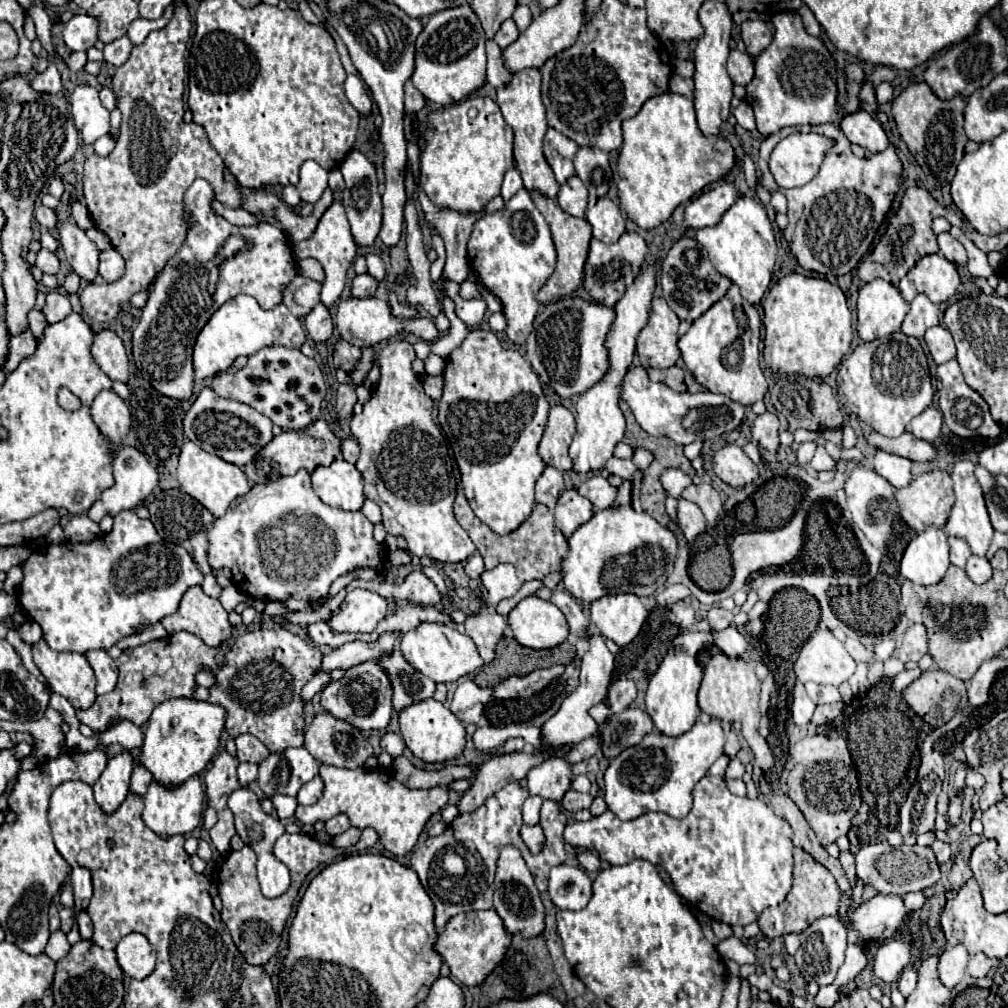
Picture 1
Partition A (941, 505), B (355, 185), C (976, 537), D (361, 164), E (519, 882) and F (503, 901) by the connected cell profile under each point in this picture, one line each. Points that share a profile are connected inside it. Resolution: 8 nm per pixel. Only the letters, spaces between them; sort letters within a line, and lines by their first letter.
A
B D
C
E F

